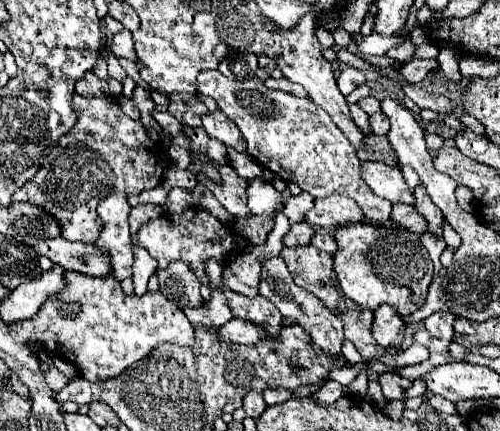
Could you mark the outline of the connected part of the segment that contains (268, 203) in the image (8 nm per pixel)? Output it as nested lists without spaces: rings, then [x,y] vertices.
[[[261,177],[247,181],[247,207],[251,215],[273,215],[275,207],[281,203],[281,193],[269,181],[263,181]]]

